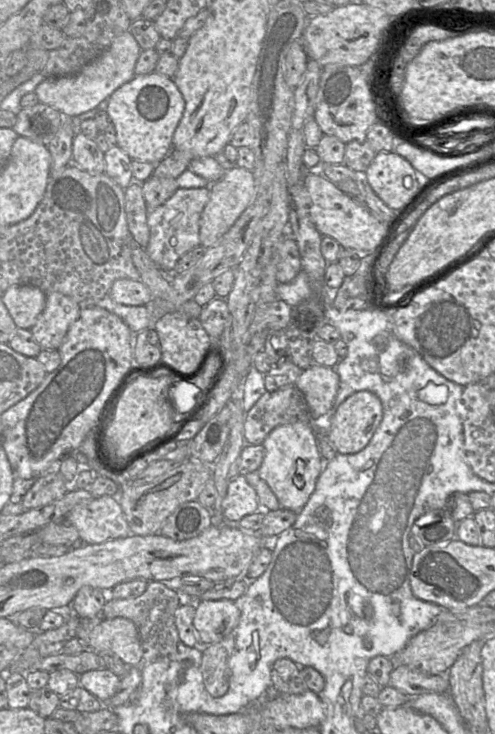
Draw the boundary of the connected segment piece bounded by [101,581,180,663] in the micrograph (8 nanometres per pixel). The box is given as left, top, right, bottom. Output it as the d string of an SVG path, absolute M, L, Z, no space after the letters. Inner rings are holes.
M149 581L147 589L140 596L107 601L101 617L103 619L123 617L134 622L143 650L142 663L171 661L178 660L177 647L180 639L175 625L175 614L179 606L180 596L175 589L167 587L161 581Z

